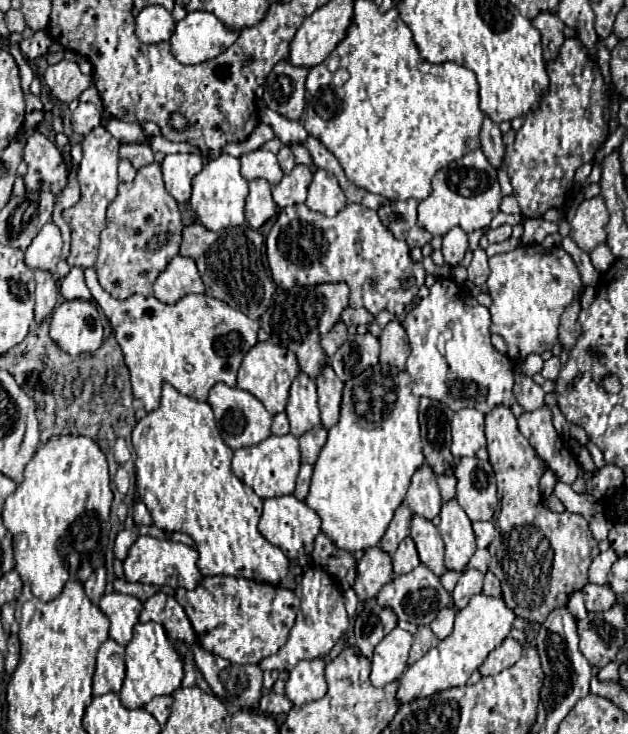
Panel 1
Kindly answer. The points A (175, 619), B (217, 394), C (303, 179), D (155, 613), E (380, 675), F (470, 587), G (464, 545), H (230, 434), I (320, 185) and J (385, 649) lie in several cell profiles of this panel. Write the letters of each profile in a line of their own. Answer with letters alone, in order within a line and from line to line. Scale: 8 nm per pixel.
A D
B H
C
E J
F
G
I

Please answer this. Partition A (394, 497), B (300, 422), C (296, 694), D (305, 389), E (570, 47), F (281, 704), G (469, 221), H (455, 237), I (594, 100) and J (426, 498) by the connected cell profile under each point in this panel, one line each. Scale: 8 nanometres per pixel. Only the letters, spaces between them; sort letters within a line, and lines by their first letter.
A
B D
C
E I
F
G
H
J

